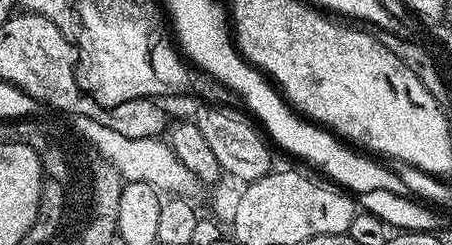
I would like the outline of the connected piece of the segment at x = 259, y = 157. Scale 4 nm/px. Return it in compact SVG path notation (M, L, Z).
M190 96L164 97L161 104L172 118L193 123L193 127L201 131L201 136L208 141L213 156L216 157L217 163L221 163L228 178L236 177L237 180L243 181L242 183L252 183L272 172L271 153L267 150L268 142L260 126L246 112L238 108L211 105L207 101Z

